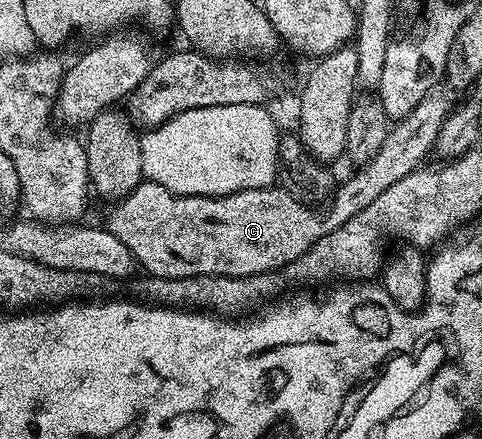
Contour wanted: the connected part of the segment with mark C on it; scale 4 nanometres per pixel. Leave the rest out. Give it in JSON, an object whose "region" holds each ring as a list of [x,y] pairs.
{"region":[[[439,92],[425,96],[423,102],[403,119],[396,121],[389,129],[383,146],[375,158],[364,167],[358,167],[354,176],[349,176],[336,185],[331,199],[316,212],[316,207],[301,200],[296,200],[281,186],[239,190],[226,196],[184,196],[167,190],[155,182],[145,180],[135,190],[131,190],[123,199],[116,201],[109,212],[107,227],[127,250],[131,250],[134,261],[145,267],[144,271],[151,276],[163,278],[187,278],[188,276],[254,276],[264,272],[274,272],[298,260],[319,238],[343,226],[359,210],[366,209],[375,202],[388,186],[393,186],[401,178],[422,165],[422,160],[434,147],[435,140],[449,115],[451,103]]]}

